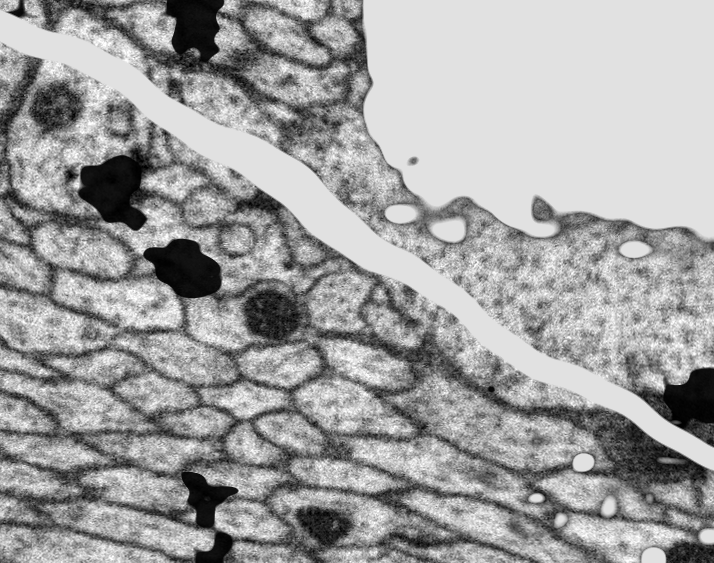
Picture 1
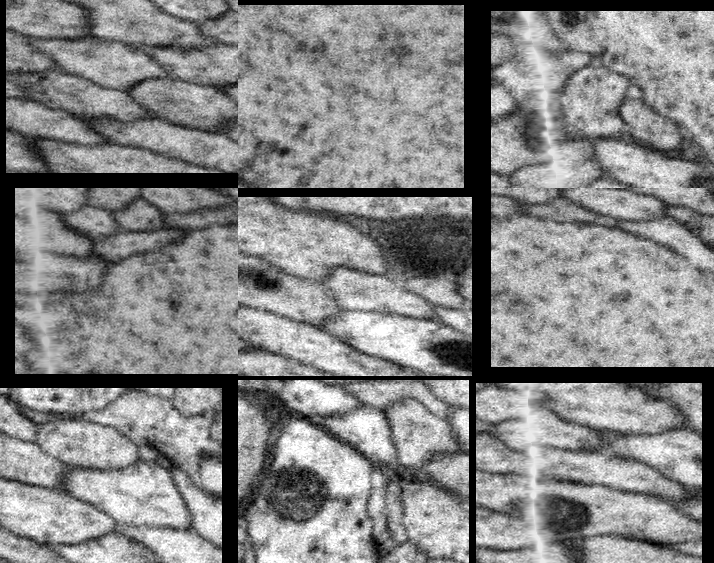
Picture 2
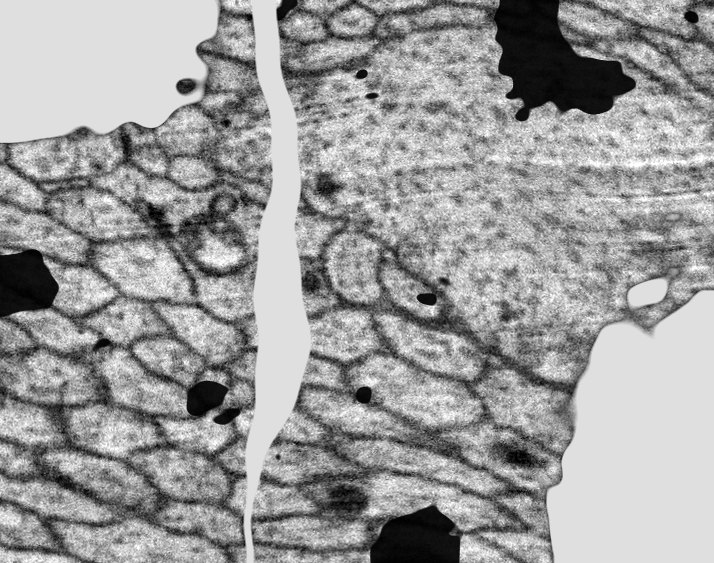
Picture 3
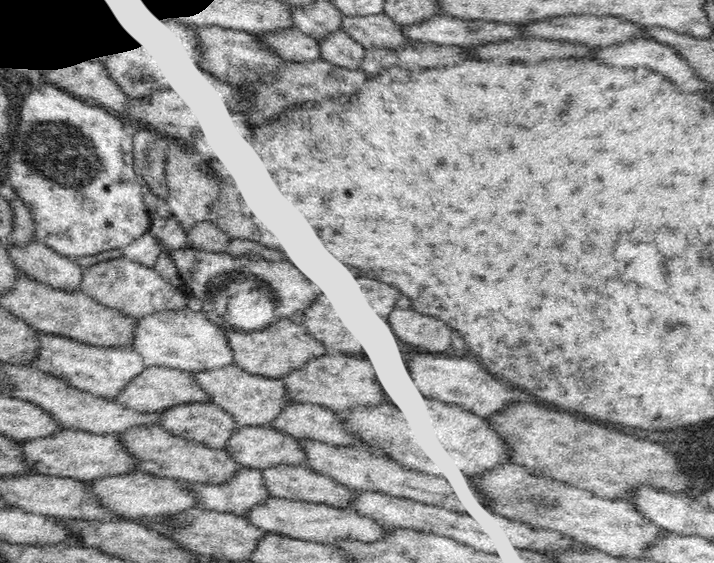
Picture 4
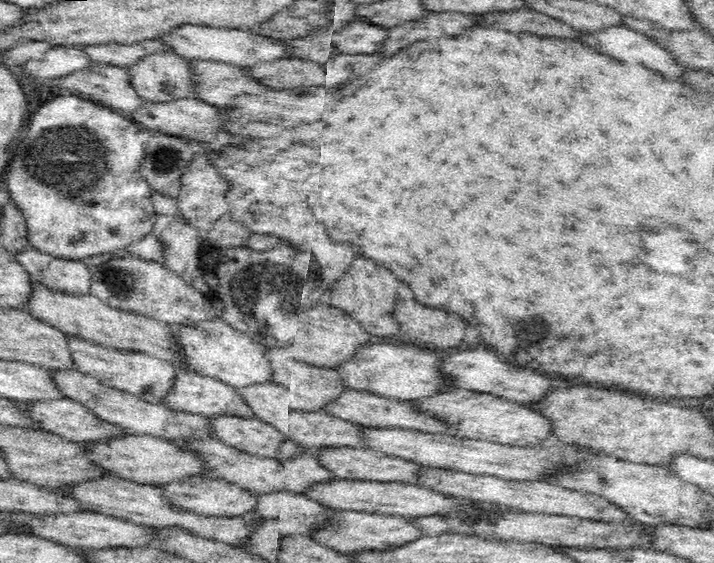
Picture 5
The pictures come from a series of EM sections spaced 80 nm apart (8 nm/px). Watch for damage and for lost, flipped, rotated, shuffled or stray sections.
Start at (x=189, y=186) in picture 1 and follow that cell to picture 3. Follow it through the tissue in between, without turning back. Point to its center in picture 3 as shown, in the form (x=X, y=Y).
(x=152, y=161)

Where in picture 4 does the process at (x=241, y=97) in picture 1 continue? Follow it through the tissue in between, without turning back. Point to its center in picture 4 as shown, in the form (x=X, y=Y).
(x=189, y=192)

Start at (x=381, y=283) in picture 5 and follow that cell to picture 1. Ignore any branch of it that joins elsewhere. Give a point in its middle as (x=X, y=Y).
(x=335, y=302)

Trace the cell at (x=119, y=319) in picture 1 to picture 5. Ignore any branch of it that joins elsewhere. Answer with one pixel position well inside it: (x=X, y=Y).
(x=216, y=351)

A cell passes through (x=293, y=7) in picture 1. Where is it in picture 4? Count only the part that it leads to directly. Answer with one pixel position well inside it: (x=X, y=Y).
(x=246, y=10)

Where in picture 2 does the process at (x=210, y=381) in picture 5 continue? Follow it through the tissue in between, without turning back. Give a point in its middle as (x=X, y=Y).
(x=114, y=555)

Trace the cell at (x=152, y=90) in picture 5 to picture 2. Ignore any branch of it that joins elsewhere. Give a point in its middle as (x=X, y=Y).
(x=417, y=433)

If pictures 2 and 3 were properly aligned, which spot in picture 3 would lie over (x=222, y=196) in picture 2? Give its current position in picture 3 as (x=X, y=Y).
(x=448, y=0)

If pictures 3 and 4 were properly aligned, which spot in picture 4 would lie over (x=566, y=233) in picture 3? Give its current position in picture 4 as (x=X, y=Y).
(x=564, y=261)

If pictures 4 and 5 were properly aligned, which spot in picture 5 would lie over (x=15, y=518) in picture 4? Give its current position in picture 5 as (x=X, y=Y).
(x=68, y=517)

